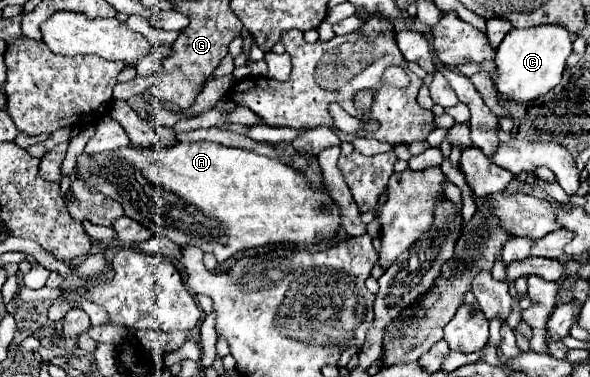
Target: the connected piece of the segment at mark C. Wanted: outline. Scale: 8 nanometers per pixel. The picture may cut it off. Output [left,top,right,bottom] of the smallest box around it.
[494,24,572,102]

